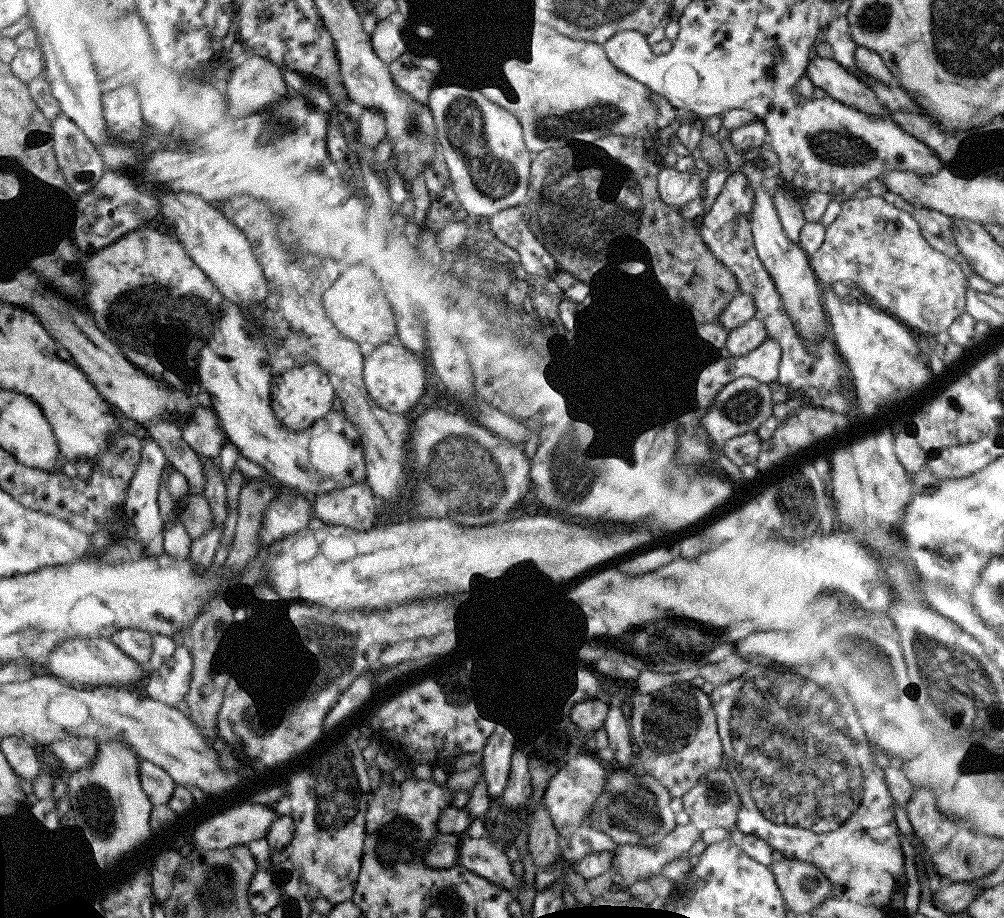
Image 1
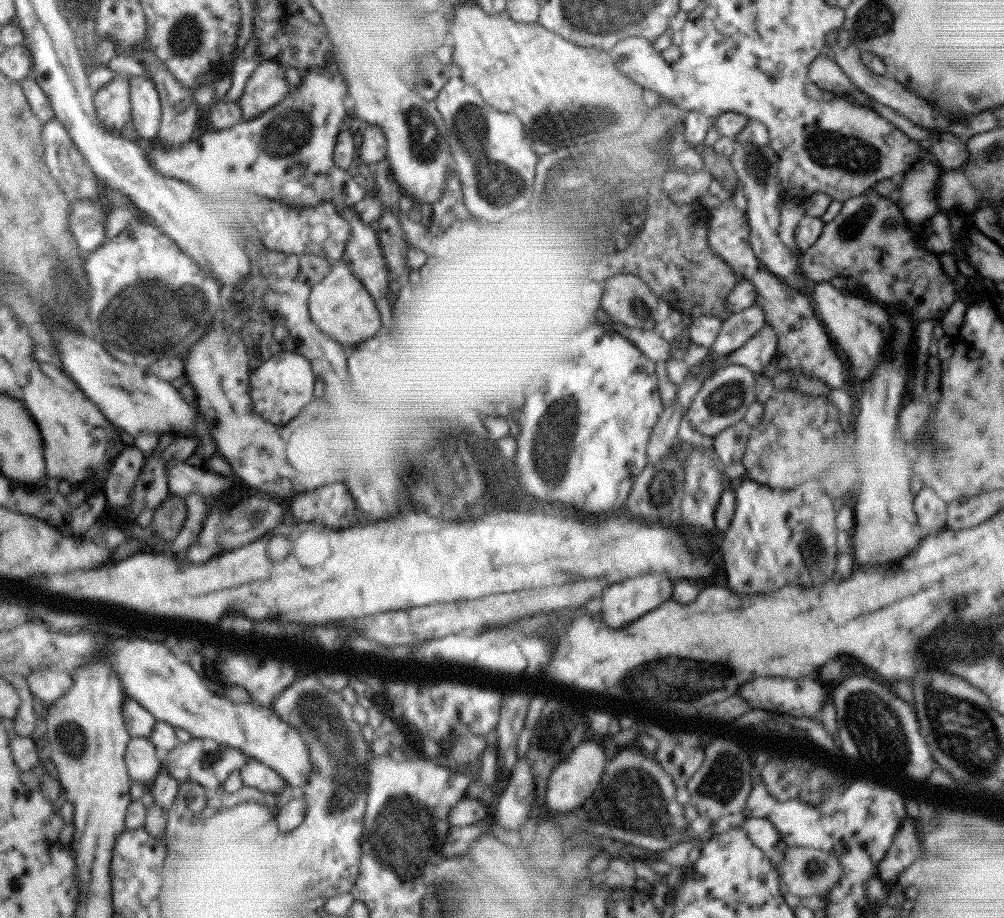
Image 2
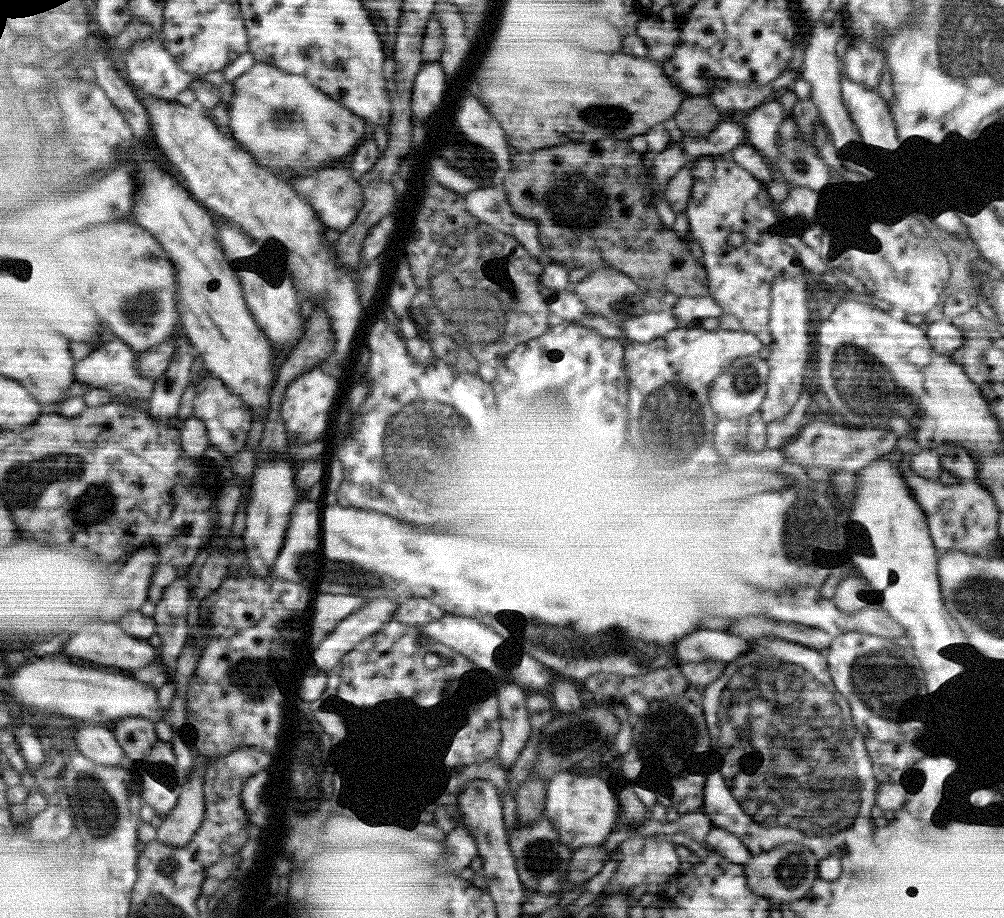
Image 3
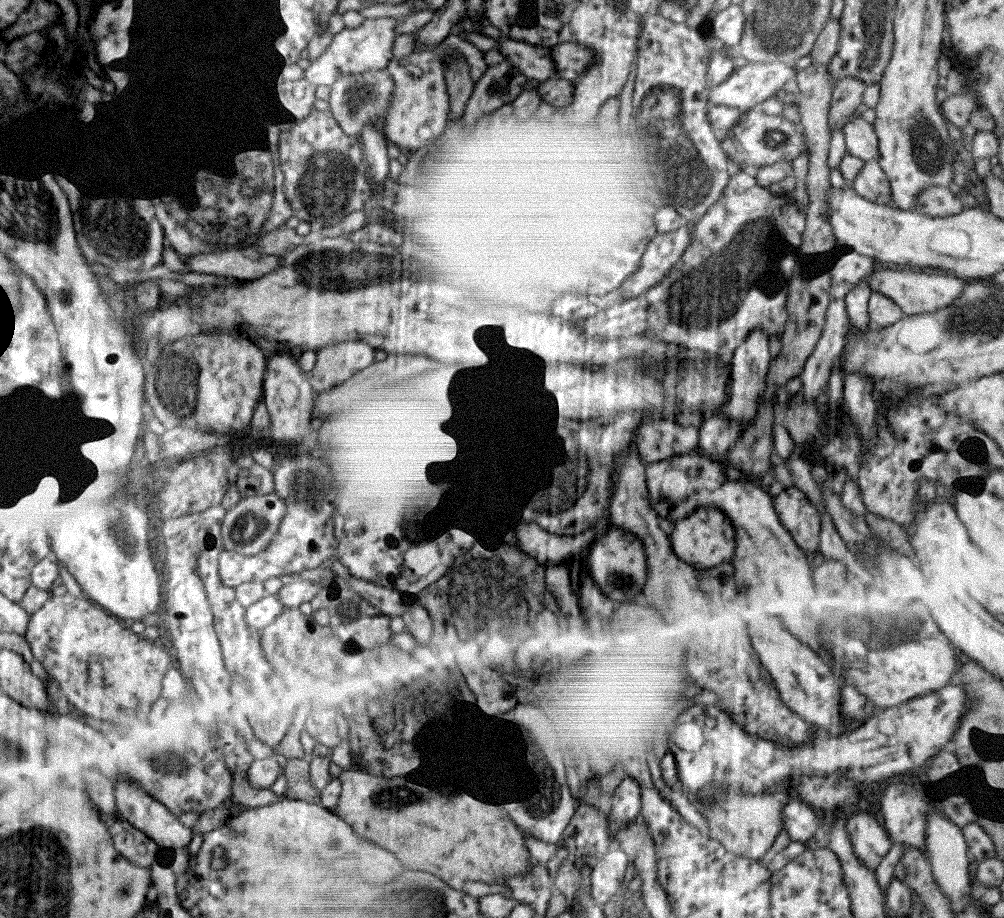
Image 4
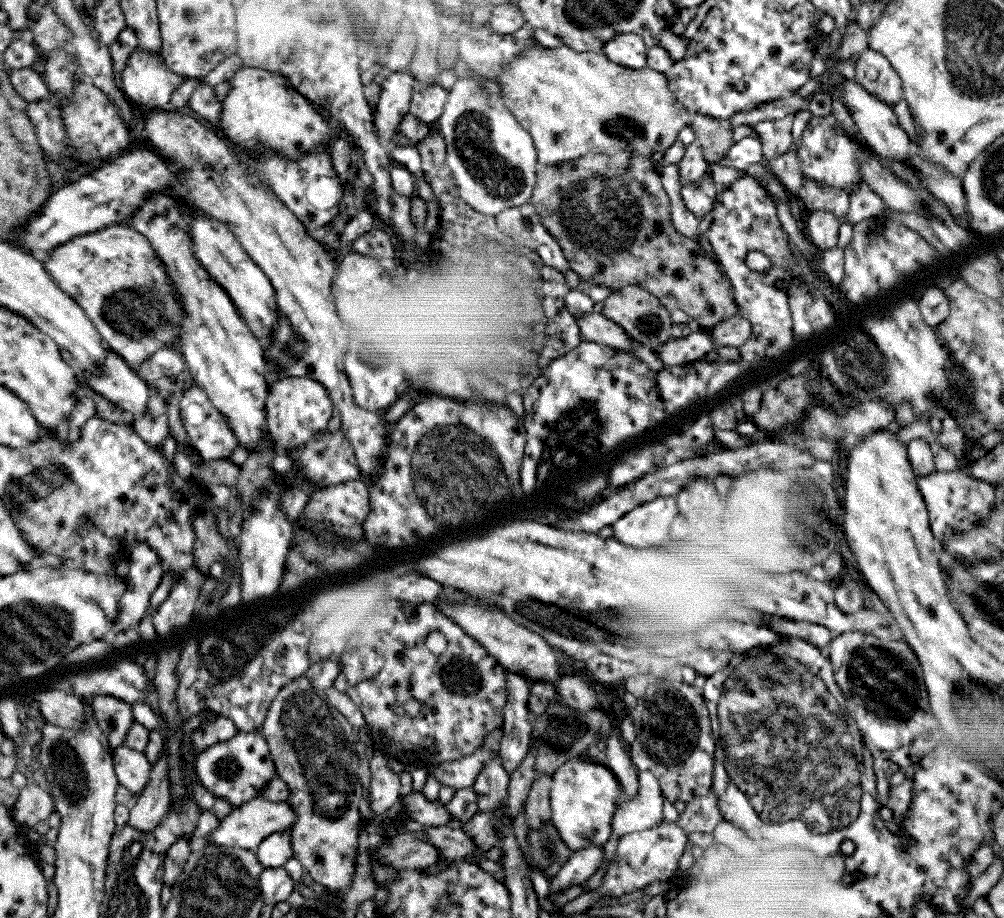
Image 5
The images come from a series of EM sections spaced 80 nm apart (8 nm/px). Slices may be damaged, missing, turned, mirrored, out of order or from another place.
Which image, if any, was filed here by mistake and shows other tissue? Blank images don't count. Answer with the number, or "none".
none

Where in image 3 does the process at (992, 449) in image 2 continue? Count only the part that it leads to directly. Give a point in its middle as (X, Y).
(990, 362)

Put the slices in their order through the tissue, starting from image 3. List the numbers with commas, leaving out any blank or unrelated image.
3, 5, 4, 1, 2

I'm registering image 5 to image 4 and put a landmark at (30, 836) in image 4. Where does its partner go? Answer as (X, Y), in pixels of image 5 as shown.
(984, 86)

